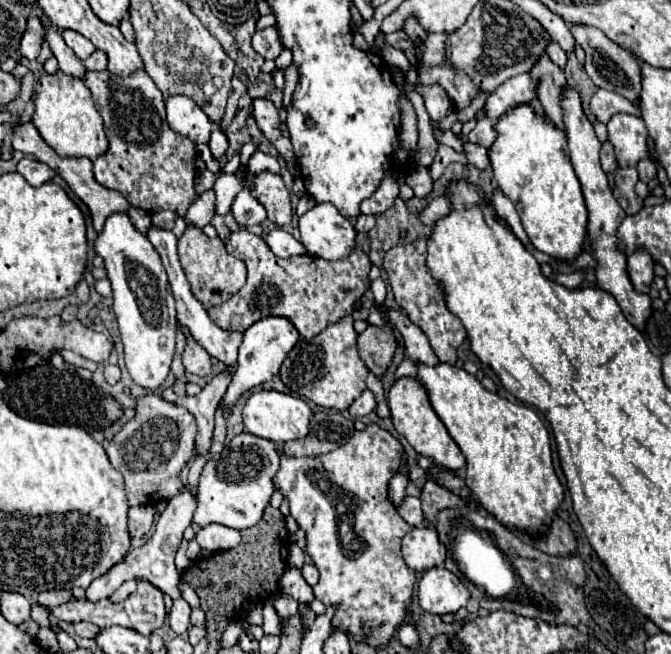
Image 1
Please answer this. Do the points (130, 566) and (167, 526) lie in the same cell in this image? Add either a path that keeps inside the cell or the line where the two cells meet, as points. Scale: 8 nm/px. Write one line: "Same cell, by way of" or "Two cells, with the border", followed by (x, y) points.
Same cell, by way of (153, 553)

